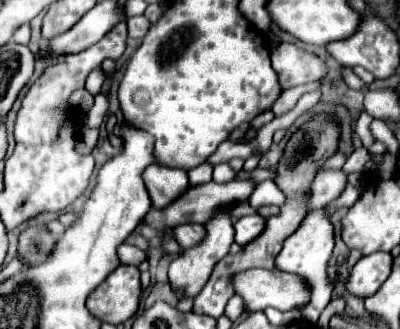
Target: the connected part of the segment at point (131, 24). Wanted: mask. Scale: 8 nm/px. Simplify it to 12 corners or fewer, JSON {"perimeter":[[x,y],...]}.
{"perimeter":[[146,16],[127,20],[128,36],[143,38],[151,26]]}

